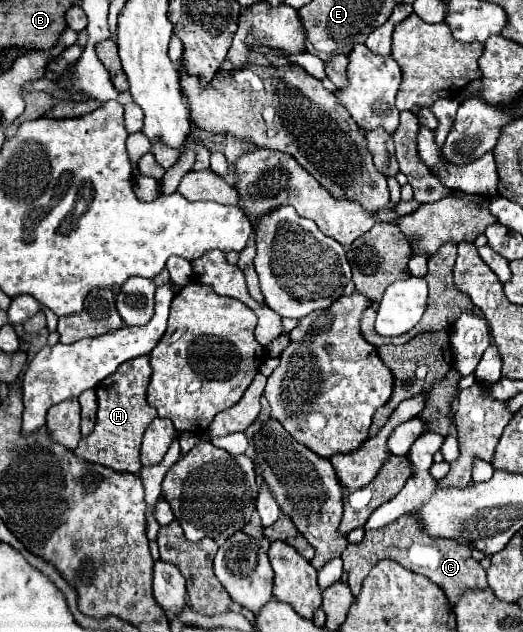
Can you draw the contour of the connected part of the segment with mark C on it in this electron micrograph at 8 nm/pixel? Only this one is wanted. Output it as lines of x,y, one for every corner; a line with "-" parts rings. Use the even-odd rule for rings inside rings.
414,515
400,517
398,521
386,525
386,529
366,531
360,543
350,543
346,547
346,551
342,553
342,561
354,597
362,591
362,581
380,559
394,559
408,571
428,577
432,583
444,589
444,595
452,607
466,589
488,589
486,571
478,561
470,557
470,547
454,539
432,539
426,531
422,531
422,523

